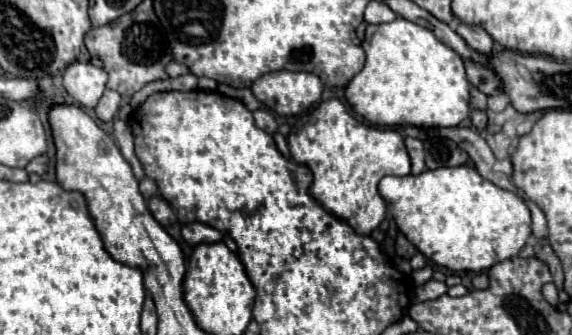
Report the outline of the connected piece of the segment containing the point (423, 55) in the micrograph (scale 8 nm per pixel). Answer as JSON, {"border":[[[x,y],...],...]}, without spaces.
{"border":[[[398,16],[388,24],[370,24],[364,32],[362,48],[366,62],[350,80],[346,100],[368,122],[378,126],[454,128],[468,118],[470,84],[464,62],[430,30]]]}

